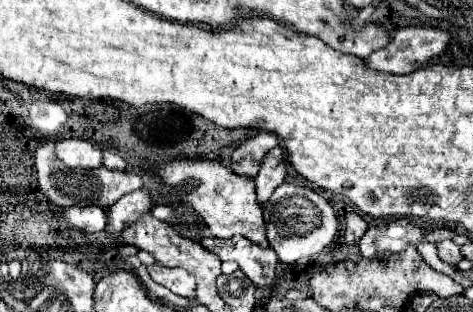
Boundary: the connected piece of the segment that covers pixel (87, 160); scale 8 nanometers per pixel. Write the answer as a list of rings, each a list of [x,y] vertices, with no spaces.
[[[64,138],[56,142],[56,156],[68,168],[98,168],[102,164],[102,152],[82,138]]]

